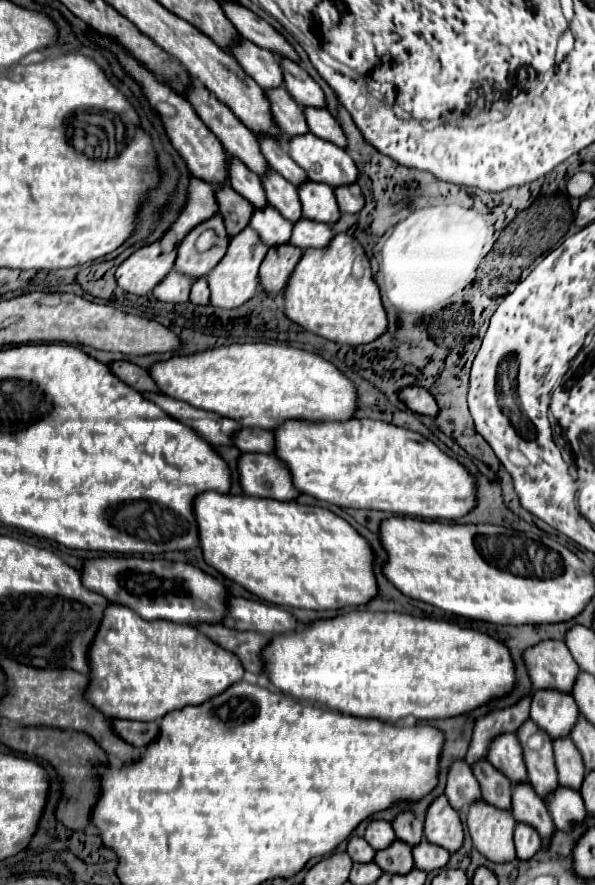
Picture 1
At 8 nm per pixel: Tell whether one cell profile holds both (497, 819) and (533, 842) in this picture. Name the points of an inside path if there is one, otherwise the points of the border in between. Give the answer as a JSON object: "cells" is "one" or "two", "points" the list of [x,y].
{"cells":"two","points":[[516,822],[513,836],[514,845],[516,848],[516,859]]}

